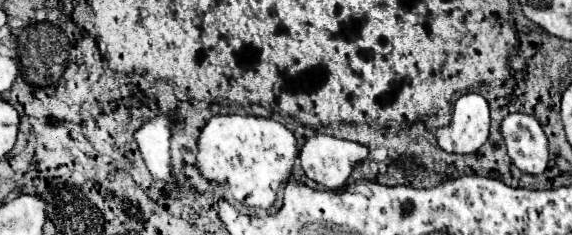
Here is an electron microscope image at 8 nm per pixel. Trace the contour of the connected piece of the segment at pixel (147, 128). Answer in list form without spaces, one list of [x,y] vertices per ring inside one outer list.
[[[156,117],[154,121],[148,121],[142,125],[136,133],[136,143],[142,151],[144,163],[154,179],[162,181],[166,185],[166,191],[170,189],[170,195],[174,193],[174,167],[170,159],[170,127],[166,117]]]

